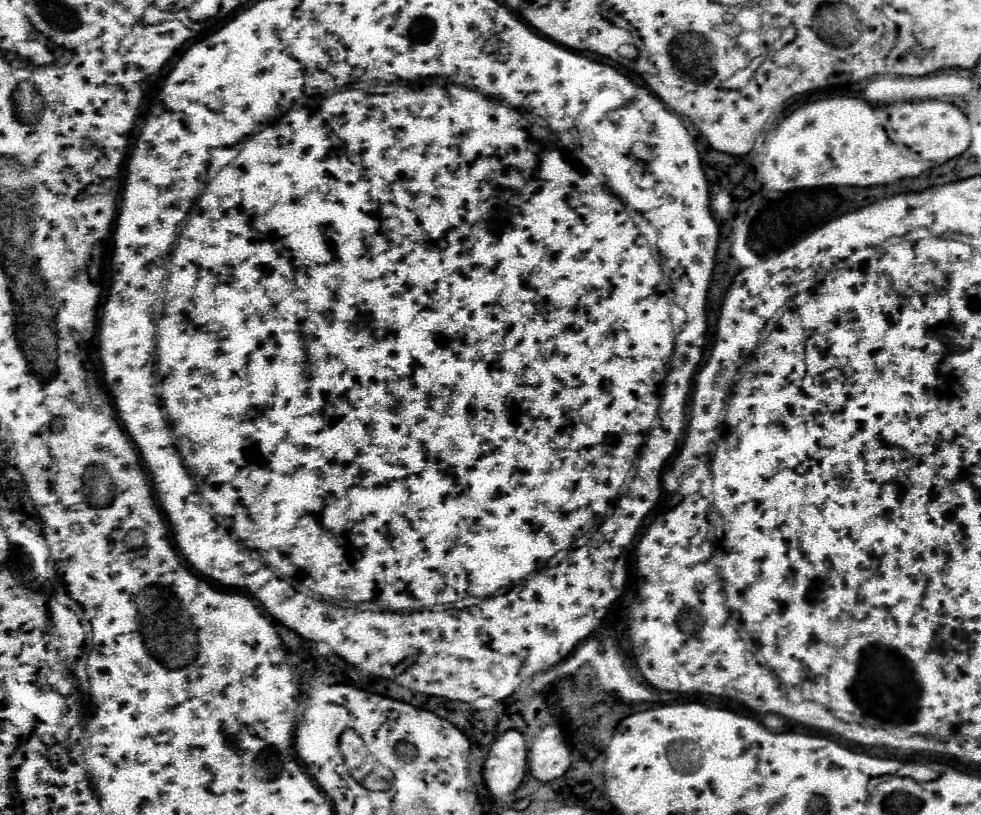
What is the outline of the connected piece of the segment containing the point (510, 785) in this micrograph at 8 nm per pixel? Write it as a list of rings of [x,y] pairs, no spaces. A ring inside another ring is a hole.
[[[518,730],[496,736],[484,762],[483,779],[493,799],[518,790],[526,774],[526,742]]]

